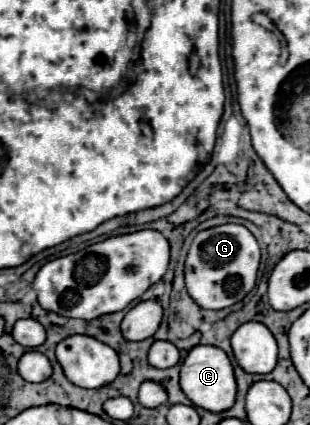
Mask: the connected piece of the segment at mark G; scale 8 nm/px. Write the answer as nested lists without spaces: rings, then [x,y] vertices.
[[[238,223],[200,231],[186,257],[186,289],[202,309],[226,309],[242,301],[256,285],[260,247],[254,235]]]

